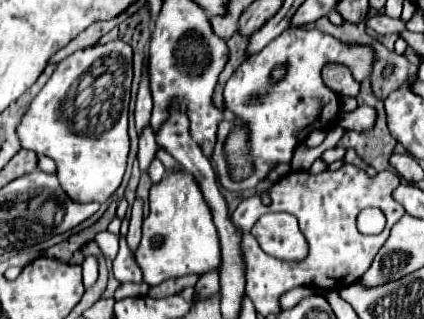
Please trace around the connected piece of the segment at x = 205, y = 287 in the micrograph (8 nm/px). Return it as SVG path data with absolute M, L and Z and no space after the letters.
M211 270L207 275L201 275L195 285L197 299L209 299L211 295L219 293L219 270Z

